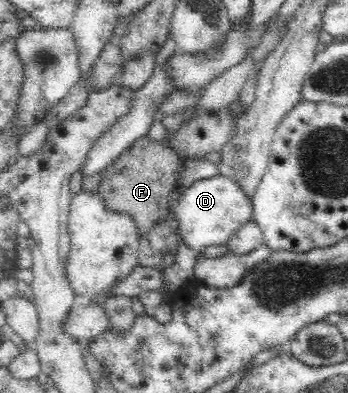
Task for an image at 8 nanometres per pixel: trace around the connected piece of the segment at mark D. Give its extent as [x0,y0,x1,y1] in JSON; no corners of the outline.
[175,173,253,251]

